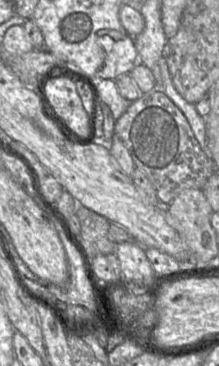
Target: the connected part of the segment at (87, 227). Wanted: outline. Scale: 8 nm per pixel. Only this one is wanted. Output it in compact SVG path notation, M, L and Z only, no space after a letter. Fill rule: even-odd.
M78 202L76 203L75 215L79 217L81 223L78 237L90 258L115 252L116 244L108 238L111 223L106 218Z

